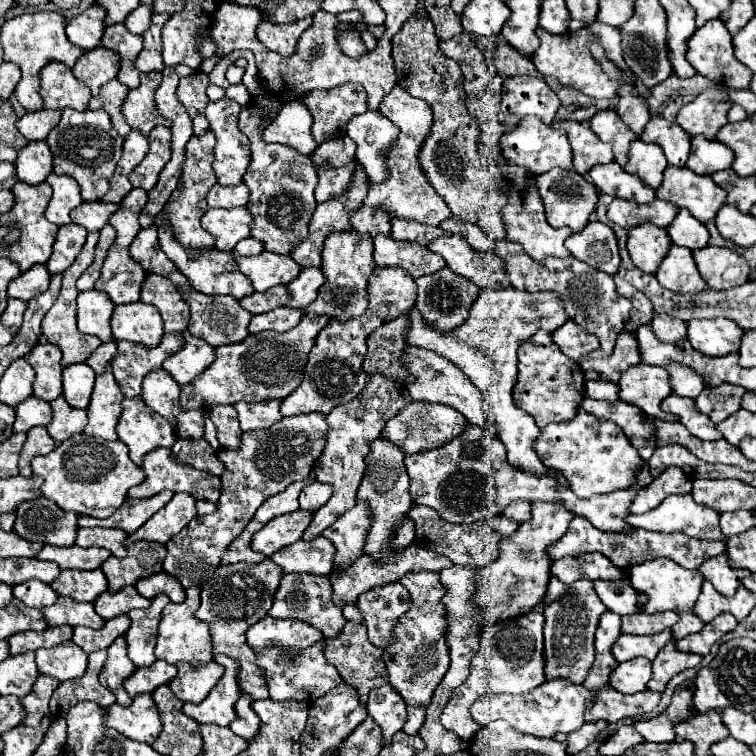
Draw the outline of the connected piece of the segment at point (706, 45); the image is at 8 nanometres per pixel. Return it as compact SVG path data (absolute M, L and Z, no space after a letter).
M710 20L706 22L702 28L698 28L690 40L686 42L688 46L688 52L686 52L686 58L690 62L690 66L706 76L710 82L714 84L720 84L720 86L726 86L726 88L734 88L734 90L742 90L742 88L748 88L750 84L750 68L744 66L742 62L738 62L738 58L734 56L734 50L732 50L732 36L730 32L726 30L724 22L722 20Z

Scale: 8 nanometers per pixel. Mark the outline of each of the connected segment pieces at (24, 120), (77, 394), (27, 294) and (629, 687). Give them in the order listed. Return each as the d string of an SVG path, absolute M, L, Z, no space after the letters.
M44 108L44 110L36 110L36 112L26 112L16 122L16 128L24 138L28 138L30 142L36 142L36 140L48 138L50 130L56 128L58 122L60 122L60 112Z
M70 364L64 368L62 380L64 380L64 400L74 408L88 408L90 394L94 388L96 372L88 364Z
M44 264L32 266L30 270L22 272L18 278L14 278L8 286L8 298L18 298L22 302L28 302L36 298L40 292L46 292L50 284L50 274Z
M634 658L618 664L610 676L610 684L622 694L636 694L648 690L652 678L652 662L646 658Z

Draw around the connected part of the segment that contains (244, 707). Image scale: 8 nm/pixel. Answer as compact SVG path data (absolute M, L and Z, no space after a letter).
M242 694L240 700L236 702L236 714L238 718L230 724L230 730L246 740L254 740L256 734L258 734L258 728L260 728L260 718L258 714L252 710L250 706L252 698L248 694Z

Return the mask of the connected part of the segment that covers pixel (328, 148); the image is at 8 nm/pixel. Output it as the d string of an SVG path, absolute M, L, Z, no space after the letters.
M348 136L324 140L318 150L310 154L310 160L316 168L342 168L354 162L356 158L356 146Z

